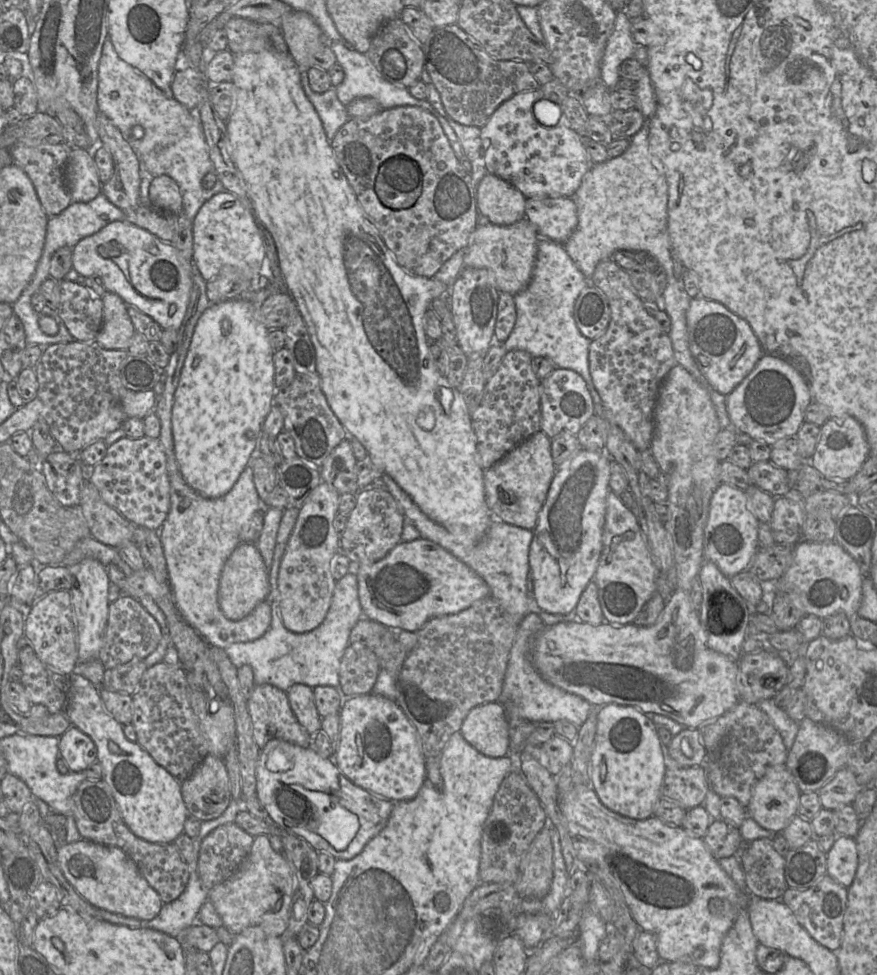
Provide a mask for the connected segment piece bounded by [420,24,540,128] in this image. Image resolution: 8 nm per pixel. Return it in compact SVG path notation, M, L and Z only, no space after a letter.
M457 24L436 27L426 42L420 45L425 58L425 70L440 95L446 113L460 124L481 128L502 103L516 94L537 90L540 87L540 83L531 74L526 62L494 59L480 49Z

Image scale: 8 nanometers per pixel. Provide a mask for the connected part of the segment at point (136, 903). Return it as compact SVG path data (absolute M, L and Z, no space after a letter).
M81 839L58 849L58 861L66 879L94 907L139 920L159 914L163 905L159 894L121 849Z

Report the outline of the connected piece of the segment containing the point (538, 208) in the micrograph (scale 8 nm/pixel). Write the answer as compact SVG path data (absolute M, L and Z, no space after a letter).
M527 197L525 218L534 224L542 238L548 238L563 245L577 227L577 206L571 197Z

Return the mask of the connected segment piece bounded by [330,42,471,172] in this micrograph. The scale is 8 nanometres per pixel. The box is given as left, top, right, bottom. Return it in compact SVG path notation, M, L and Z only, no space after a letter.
M341 42L331 43L330 48L336 56L337 64L339 64L344 71L344 80L335 88L337 98L342 104L346 106L356 98L371 97L379 103L382 109L389 109L398 106L414 106L422 108L423 110L427 111L429 114L437 118L444 134L446 135L454 151L456 158L467 172L471 171L471 165L462 150L461 144L455 132L449 125L448 121L444 117L442 117L426 99L420 100L414 98L409 93L408 88L406 88L405 86L395 85L381 78L372 62L364 53L357 52L356 50L347 47Z

